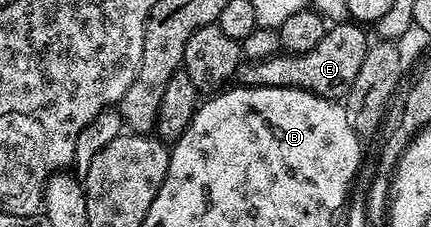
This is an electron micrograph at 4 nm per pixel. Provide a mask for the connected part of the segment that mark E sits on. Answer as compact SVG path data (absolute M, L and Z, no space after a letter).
M331 24L326 30L324 39L312 47L307 53L279 55L263 61L243 63L238 66L236 81L239 86L247 89L260 87L288 87L303 89L318 97L327 97L330 101L345 98L346 92L356 83L356 75L360 71L360 63L364 63L368 38L361 24L350 25Z

